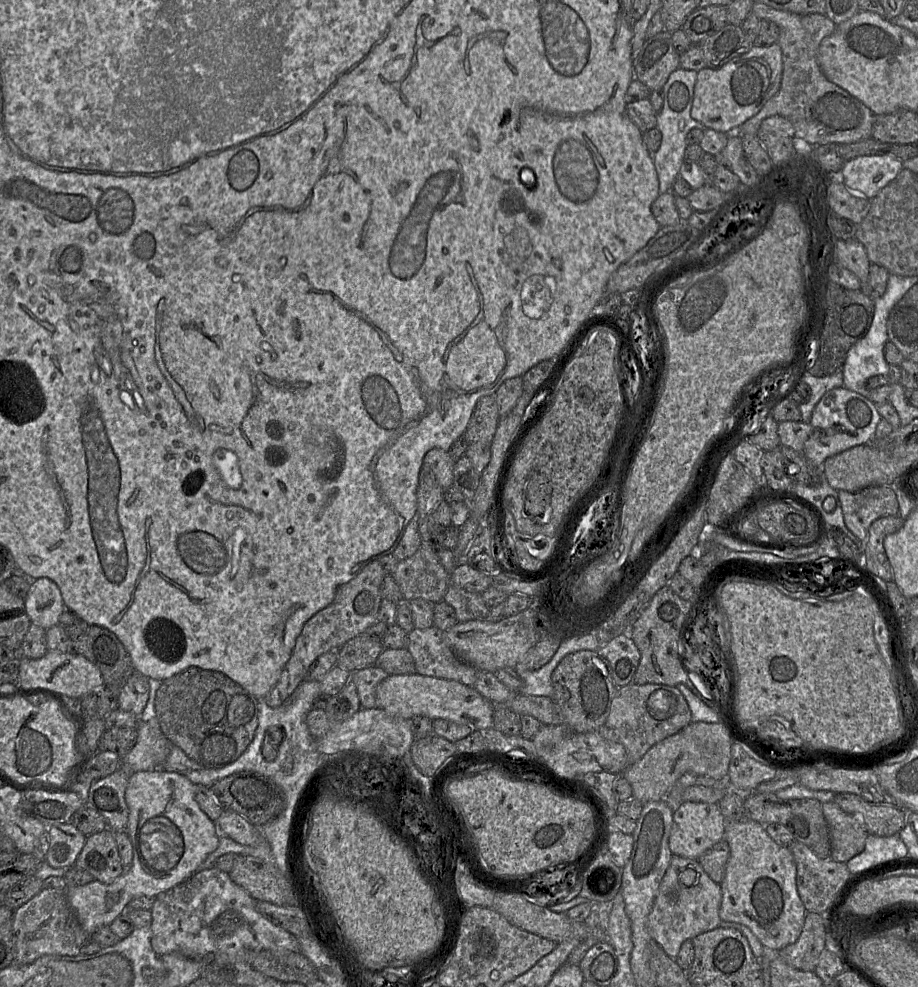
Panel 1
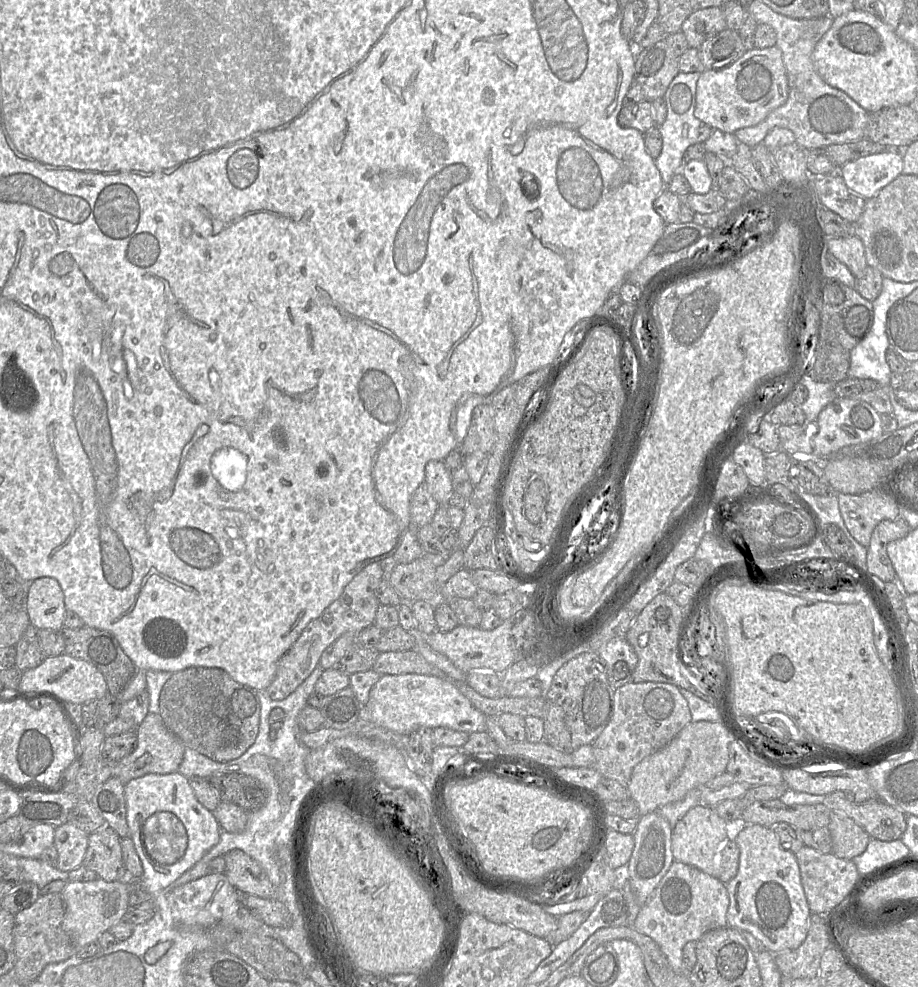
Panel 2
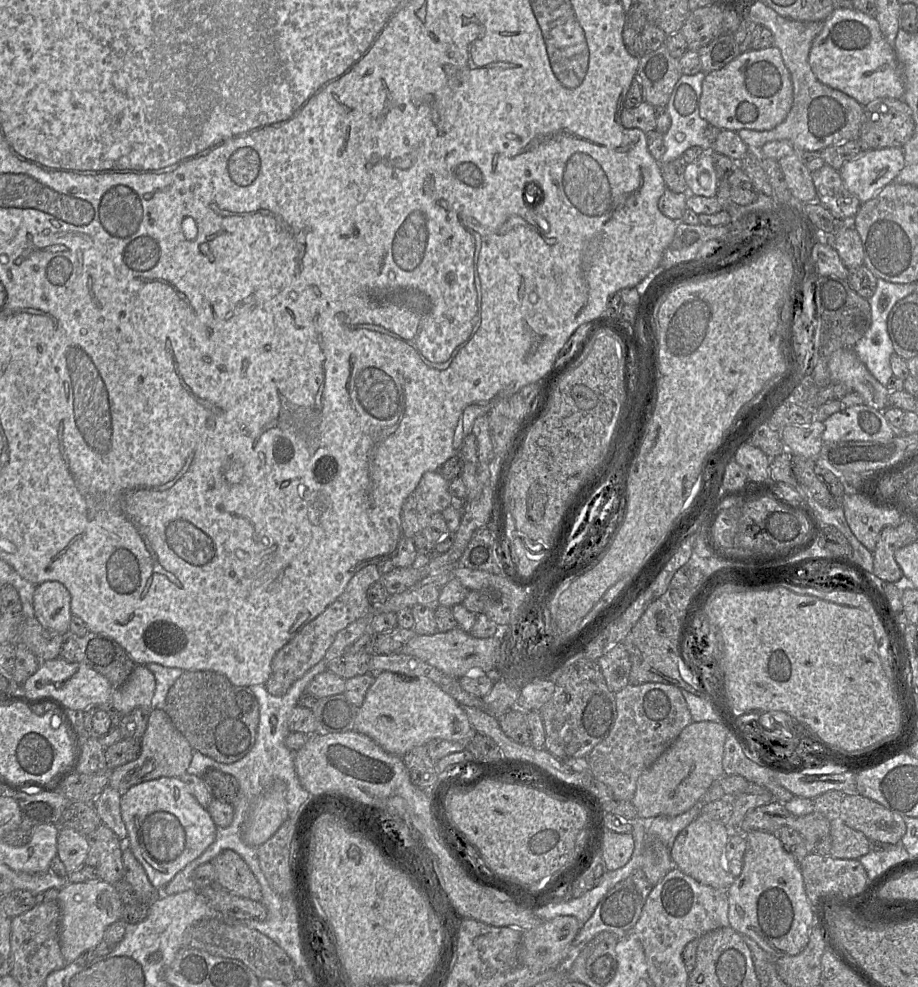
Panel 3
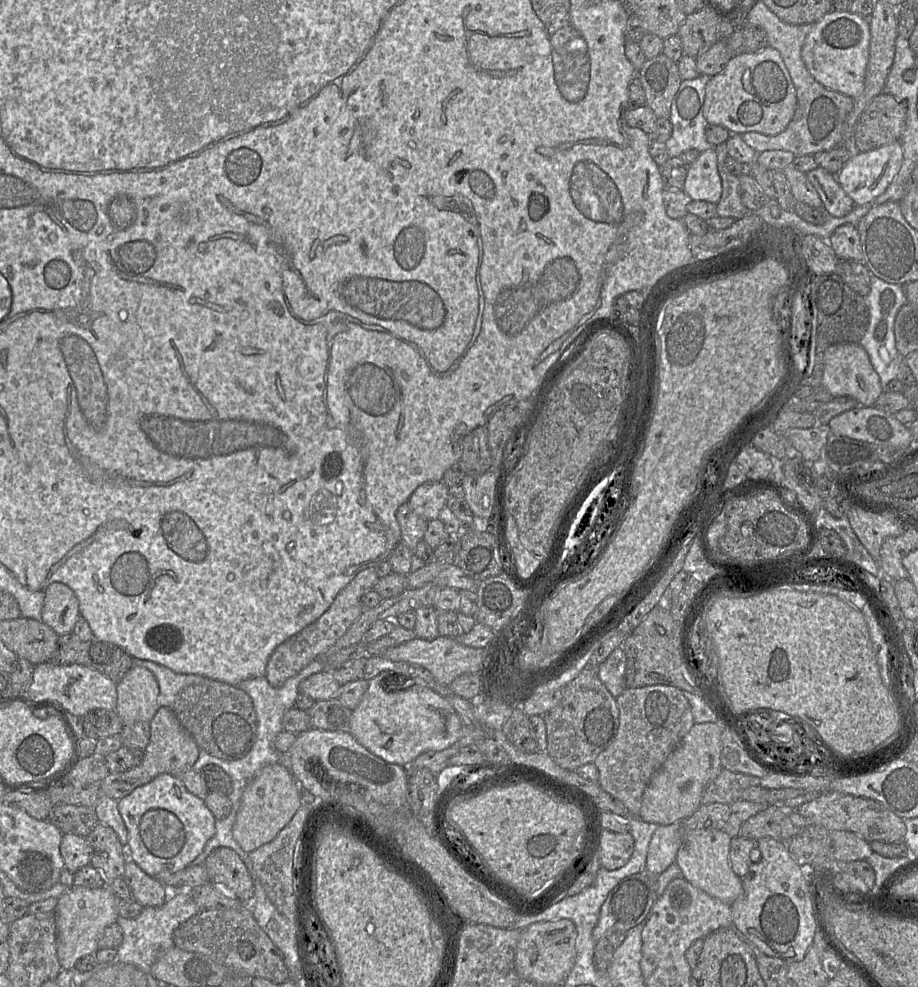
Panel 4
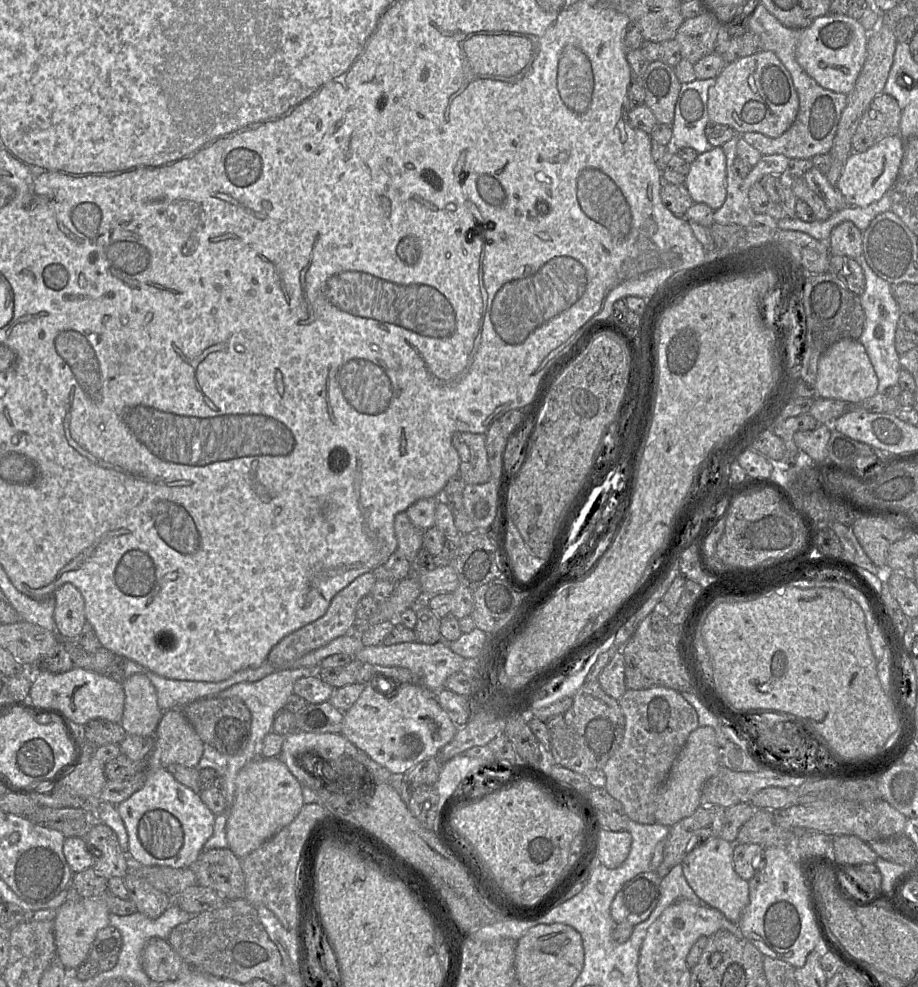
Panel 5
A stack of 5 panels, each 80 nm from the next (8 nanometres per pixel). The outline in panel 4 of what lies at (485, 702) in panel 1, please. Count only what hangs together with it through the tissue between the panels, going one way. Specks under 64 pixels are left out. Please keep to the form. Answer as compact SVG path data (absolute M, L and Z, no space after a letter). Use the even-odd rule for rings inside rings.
M383 671L369 680L360 703L352 710L350 733L374 755L389 763L408 767L423 752L441 751L456 744L461 737L462 723L446 697L427 686L411 685L404 688L403 678L395 672Z

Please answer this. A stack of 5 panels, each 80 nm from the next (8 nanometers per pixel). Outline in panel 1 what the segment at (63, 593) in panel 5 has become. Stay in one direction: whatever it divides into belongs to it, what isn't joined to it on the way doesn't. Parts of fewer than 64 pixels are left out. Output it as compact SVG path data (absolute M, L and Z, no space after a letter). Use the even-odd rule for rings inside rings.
M46 577L31 580L25 612L33 624L45 630L58 625L63 606L63 598L55 582Z

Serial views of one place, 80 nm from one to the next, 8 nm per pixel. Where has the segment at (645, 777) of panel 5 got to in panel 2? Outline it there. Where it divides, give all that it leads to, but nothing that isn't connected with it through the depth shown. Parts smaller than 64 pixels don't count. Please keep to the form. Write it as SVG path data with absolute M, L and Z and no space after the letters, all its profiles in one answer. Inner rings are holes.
M630 681L614 690L612 716L591 743L594 765L589 767L594 767L602 777L616 780L628 787L634 766L666 746L691 721L688 703L677 686Z

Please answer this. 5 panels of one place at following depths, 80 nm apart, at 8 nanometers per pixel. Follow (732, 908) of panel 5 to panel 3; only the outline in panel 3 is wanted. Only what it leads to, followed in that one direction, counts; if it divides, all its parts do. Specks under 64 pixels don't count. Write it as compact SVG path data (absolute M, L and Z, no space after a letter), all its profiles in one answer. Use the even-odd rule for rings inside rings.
M699 815L676 837L671 848L671 859L679 870L701 884L727 892L735 879L725 865L725 848L731 834L732 831L725 825Z

